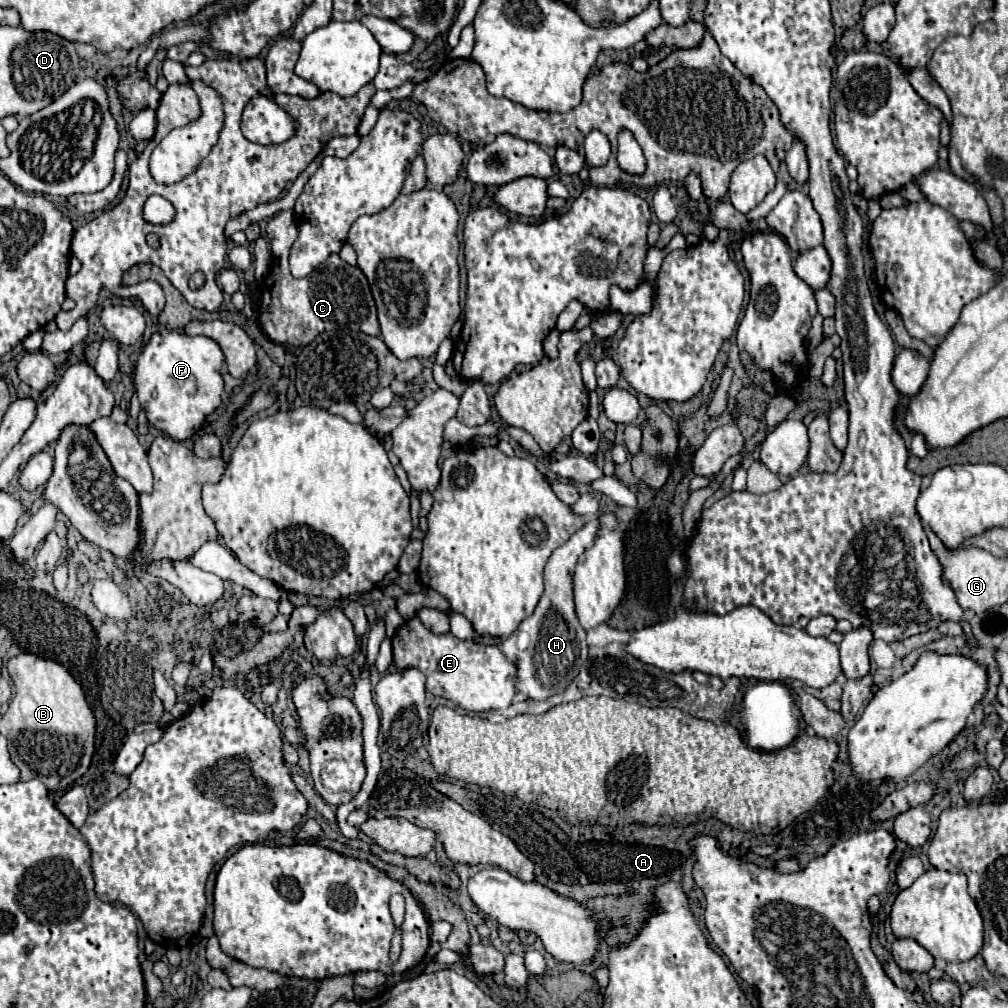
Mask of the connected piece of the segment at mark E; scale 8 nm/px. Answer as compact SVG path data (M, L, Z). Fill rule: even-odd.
M418 616L406 620L392 636L392 654L396 670L416 668L426 676L426 690L434 696L452 700L466 712L504 710L512 704L516 694L516 666L504 660L496 646L484 646L470 640L460 640L452 632L434 634Z

